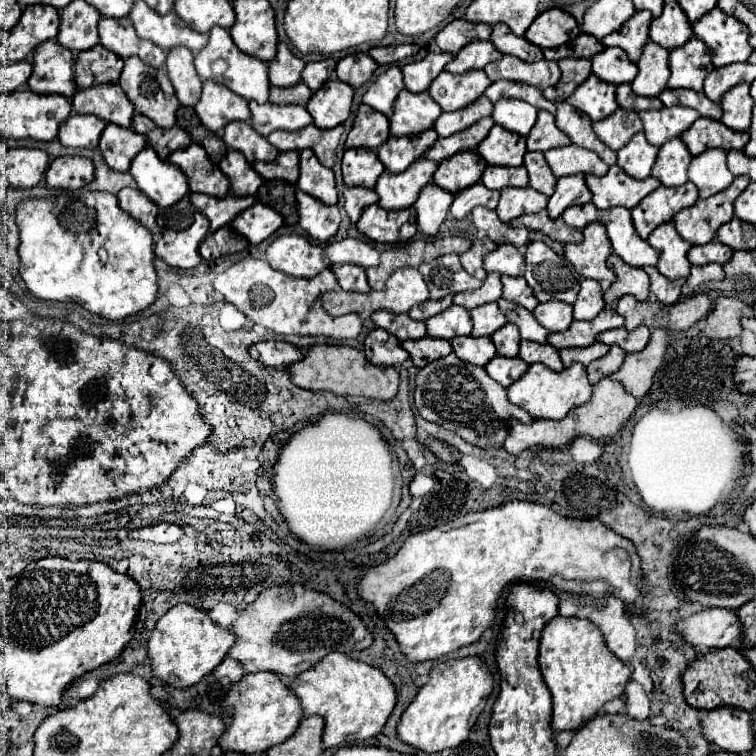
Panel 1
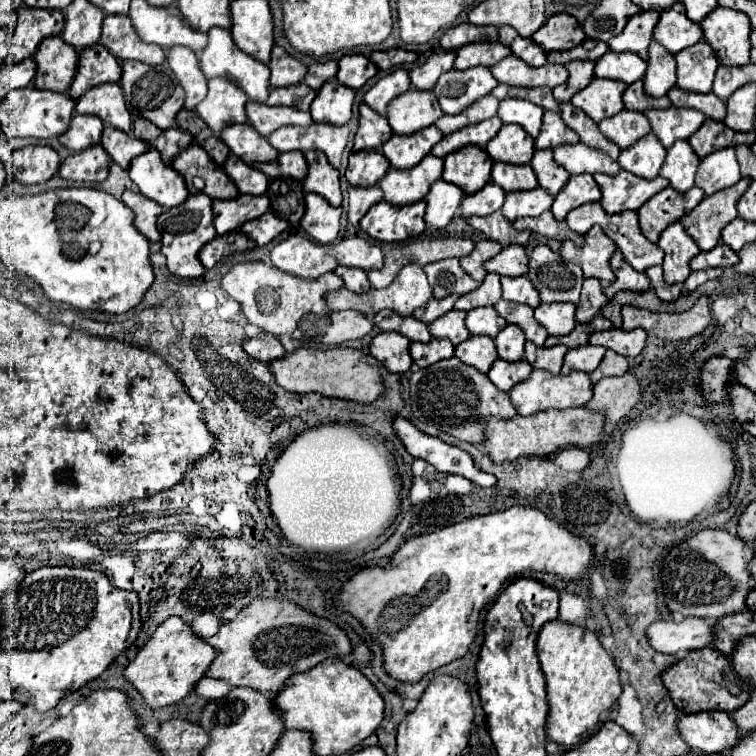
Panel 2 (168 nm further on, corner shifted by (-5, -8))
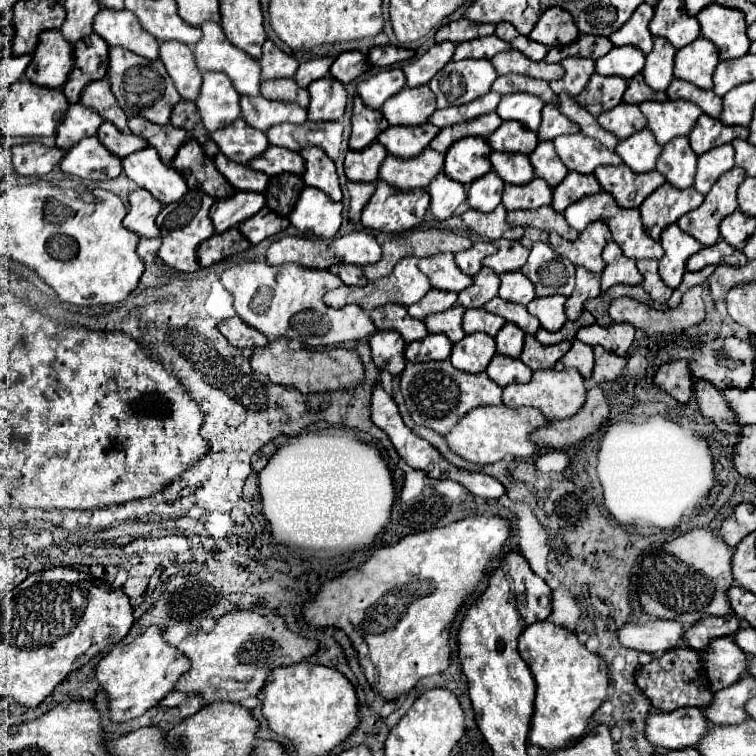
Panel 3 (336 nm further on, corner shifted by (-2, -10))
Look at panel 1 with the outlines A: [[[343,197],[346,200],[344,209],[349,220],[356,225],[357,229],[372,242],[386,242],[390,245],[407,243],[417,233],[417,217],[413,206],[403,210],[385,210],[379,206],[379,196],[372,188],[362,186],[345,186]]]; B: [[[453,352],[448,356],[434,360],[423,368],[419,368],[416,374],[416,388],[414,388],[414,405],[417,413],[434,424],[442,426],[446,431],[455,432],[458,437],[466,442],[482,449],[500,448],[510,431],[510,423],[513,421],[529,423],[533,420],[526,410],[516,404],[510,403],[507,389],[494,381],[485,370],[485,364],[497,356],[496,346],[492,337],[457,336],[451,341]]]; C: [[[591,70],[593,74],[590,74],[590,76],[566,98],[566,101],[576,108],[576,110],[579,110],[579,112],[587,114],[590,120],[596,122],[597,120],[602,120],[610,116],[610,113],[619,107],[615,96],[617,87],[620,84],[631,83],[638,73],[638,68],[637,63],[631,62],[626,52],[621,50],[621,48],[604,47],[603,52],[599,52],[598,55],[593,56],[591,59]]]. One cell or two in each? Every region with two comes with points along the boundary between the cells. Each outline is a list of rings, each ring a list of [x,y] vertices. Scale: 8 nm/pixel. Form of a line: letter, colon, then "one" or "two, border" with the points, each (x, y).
A: two, border (377, 203), (371, 203), (367, 206), (359, 215), (355, 222), (356, 224)
B: two, border (453, 350), (459, 359), (484, 367)
C: two, border (593, 73), (605, 80), (616, 87)

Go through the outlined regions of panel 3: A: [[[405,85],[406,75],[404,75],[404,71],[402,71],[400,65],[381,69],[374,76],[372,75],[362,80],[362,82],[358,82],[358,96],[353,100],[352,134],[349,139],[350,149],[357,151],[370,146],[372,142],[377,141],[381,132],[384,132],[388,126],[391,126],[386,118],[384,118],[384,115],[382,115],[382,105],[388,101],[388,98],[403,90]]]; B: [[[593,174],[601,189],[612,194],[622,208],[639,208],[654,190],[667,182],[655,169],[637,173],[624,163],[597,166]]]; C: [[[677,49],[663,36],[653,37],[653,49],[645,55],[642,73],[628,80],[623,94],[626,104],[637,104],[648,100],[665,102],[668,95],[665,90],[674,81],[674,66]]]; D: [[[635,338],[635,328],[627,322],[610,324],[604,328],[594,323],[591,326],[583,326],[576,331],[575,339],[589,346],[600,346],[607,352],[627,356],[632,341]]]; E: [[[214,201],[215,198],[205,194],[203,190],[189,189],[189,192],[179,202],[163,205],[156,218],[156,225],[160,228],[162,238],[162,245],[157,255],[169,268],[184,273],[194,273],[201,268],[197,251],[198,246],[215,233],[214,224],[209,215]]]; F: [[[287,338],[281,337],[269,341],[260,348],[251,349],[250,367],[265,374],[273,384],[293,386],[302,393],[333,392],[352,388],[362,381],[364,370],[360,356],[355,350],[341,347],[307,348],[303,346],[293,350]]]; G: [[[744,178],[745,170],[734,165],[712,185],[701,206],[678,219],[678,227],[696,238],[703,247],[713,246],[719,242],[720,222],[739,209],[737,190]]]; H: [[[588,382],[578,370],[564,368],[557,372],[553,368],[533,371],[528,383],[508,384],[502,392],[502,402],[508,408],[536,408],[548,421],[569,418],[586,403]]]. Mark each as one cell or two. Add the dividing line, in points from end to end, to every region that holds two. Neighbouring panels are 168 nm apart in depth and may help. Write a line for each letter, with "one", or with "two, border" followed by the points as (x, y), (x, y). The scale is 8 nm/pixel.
A: two, border (359, 94), (359, 97), (366, 105), (380, 109)
B: one
C: two, border (642, 73), (643, 79), (653, 89), (664, 91)
D: one
E: one
F: one
G: one
H: one

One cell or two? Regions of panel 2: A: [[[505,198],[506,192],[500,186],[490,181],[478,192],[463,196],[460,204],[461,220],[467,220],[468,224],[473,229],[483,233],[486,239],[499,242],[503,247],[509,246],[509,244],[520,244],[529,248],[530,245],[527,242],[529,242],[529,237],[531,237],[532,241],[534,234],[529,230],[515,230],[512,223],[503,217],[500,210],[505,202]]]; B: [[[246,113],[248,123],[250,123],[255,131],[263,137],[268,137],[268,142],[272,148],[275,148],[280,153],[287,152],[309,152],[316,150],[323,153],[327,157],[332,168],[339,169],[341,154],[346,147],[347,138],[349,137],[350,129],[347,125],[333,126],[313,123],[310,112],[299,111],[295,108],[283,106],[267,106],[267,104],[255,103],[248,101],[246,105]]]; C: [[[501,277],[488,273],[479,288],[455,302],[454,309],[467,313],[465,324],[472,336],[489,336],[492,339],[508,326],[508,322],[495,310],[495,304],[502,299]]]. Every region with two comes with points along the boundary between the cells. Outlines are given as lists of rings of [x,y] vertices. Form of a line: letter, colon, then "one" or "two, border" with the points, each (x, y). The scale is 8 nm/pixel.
A: two, border (499, 211), (497, 210), (484, 216), (472, 215), (466, 219)
B: two, border (312, 123), (305, 126), (285, 125), (275, 129), (268, 137)
C: two, border (493, 307), (491, 305), (473, 307), (465, 312)

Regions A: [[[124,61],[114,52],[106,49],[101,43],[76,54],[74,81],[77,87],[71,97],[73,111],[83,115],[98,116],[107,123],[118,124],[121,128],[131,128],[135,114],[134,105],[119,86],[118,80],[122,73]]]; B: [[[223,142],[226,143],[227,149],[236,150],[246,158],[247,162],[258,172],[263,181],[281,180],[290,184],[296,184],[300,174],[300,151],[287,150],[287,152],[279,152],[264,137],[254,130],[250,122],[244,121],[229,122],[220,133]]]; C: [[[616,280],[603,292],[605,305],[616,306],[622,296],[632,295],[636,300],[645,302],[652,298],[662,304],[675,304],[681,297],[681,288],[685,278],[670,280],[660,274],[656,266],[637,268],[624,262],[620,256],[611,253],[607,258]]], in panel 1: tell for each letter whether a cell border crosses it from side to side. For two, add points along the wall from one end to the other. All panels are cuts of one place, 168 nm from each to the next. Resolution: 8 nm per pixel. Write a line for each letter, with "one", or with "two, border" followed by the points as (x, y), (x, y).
A: two, border (116, 84), (102, 83), (77, 89)
B: two, border (279, 152), (270, 161), (259, 160), (250, 164)
C: two, border (643, 268), (649, 279), (650, 296)

